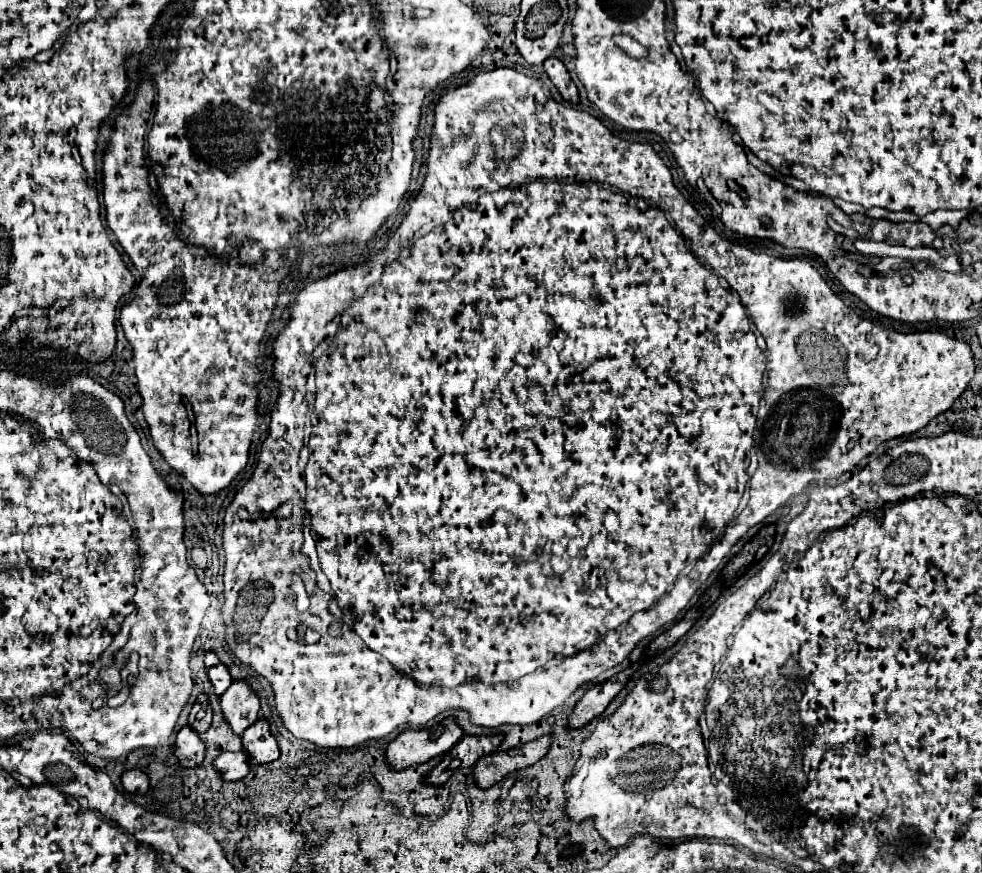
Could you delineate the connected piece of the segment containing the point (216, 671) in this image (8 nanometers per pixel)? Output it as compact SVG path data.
M207 652L205 654L205 668L207 668L207 676L209 676L211 684L213 684L213 692L217 696L221 696L233 682L227 666L221 664L221 660L217 658L215 652Z

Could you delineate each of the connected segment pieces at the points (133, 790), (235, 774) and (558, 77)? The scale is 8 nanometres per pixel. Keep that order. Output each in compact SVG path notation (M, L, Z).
M127 770L121 776L121 784L129 794L145 794L149 788L149 778L141 770Z
M239 750L239 752L223 752L221 756L217 756L213 760L213 766L221 774L221 778L227 780L227 782L241 780L251 768L249 762L247 762L247 754L243 750Z
M547 58L547 62L543 62L543 70L547 72L549 80L555 84L555 88L561 92L563 100L569 104L577 104L579 102L579 94L577 88L569 76L569 72L565 70L563 62L557 58Z

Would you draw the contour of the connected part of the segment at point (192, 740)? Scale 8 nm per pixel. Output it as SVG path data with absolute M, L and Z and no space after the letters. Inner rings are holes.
M183 726L177 734L175 756L179 760L179 766L183 768L193 768L205 758L205 744L199 734L195 734L195 730L191 730L189 726Z

